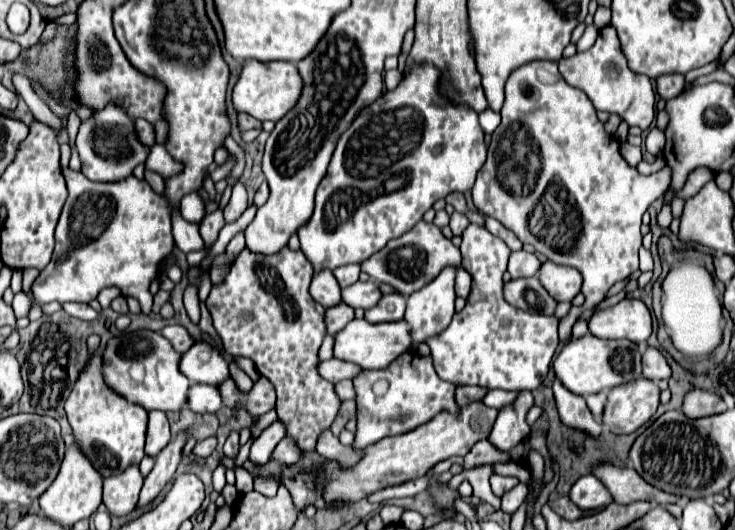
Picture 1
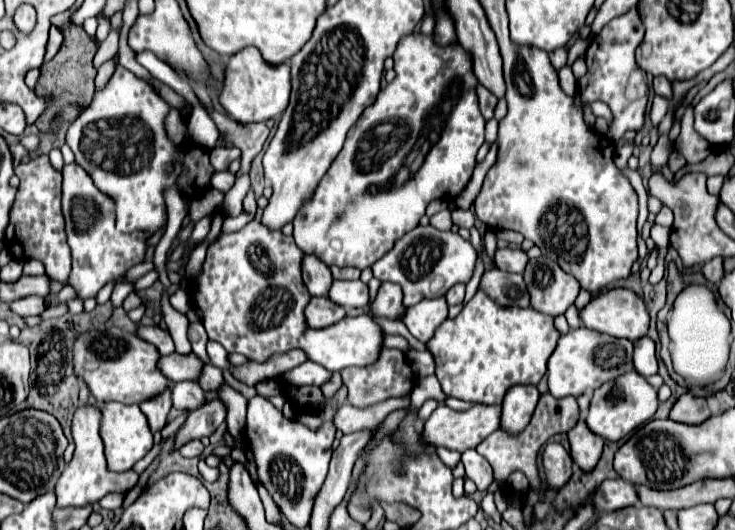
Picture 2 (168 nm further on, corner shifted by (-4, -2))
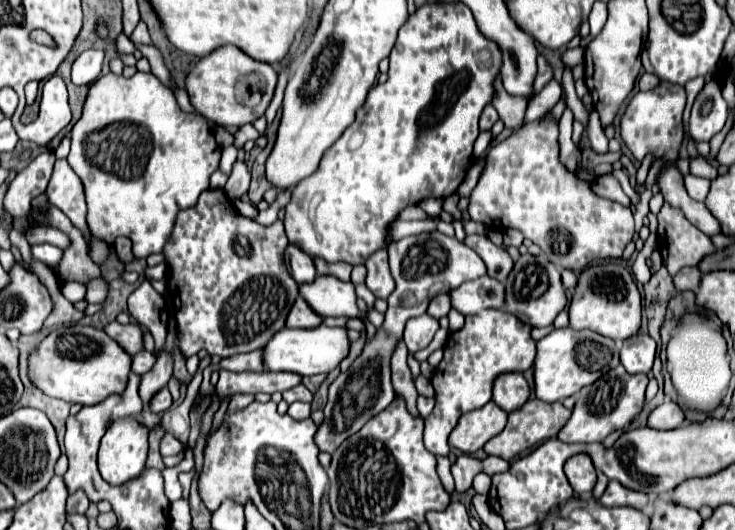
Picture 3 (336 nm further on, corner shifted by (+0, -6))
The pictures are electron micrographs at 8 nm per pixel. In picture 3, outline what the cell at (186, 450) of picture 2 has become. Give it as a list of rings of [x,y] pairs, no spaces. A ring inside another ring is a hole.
[[[171,434],[163,436],[163,440],[161,440],[161,454],[163,456],[175,456],[175,454],[181,454],[183,450],[185,450],[185,444],[181,440],[177,440]]]

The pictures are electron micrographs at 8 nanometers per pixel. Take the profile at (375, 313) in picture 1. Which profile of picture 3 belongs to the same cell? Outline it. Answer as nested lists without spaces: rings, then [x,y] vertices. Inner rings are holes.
[[[381,250],[379,254],[373,254],[369,260],[366,260],[365,266],[367,269],[366,286],[375,294],[375,298],[387,300],[391,290],[395,288],[395,282],[389,274],[387,250]]]

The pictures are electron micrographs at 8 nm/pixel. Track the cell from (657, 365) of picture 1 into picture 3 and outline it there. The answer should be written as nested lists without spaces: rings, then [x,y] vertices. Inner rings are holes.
[[[635,334],[621,346],[621,364],[629,374],[649,374],[655,358],[655,340],[649,334]]]

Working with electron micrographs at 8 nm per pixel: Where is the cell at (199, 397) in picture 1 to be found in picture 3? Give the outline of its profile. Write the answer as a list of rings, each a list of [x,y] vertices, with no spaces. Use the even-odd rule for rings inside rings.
[[[163,388],[163,390],[159,390],[159,394],[155,394],[149,410],[151,410],[151,412],[157,412],[157,414],[163,414],[165,410],[171,408],[171,404],[173,404],[171,392],[169,392],[169,388]]]

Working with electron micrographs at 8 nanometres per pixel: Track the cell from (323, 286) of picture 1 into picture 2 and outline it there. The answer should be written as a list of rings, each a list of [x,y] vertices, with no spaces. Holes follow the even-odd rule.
[[[303,256],[303,282],[311,296],[325,296],[331,288],[333,276],[319,258]]]

